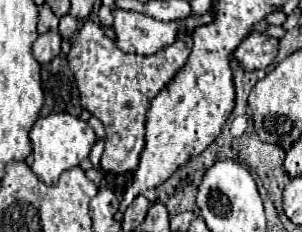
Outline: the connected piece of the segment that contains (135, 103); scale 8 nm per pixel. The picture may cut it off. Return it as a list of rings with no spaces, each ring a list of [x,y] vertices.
[[[91,20],[84,22],[72,43],[70,53],[68,53],[68,63],[70,63],[70,69],[78,83],[80,105],[104,123],[106,147],[104,147],[104,153],[100,159],[100,167],[106,173],[126,173],[126,171],[134,171],[138,167],[138,157],[144,149],[146,109],[150,107],[150,101],[158,95],[162,85],[166,85],[166,81],[170,81],[174,77],[174,73],[178,73],[178,69],[188,61],[188,55],[192,49],[192,37],[186,35],[186,31],[180,31],[180,37],[172,45],[164,47],[162,51],[152,53],[152,55],[132,55],[132,53],[124,53],[120,50],[114,40],[108,39],[104,35],[101,28],[99,24]]]

